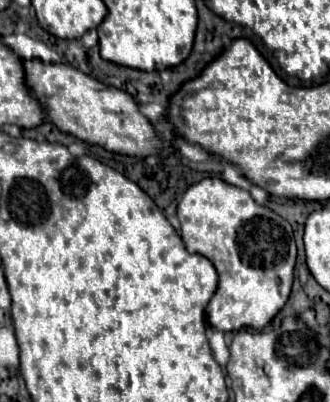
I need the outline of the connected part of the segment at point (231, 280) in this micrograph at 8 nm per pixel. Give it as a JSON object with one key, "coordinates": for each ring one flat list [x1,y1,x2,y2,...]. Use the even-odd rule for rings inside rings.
{"coordinates":[[213,177,187,189,177,207,181,237,189,253,207,257,219,275,219,287,207,305,213,329,263,329,287,303,295,267,295,239,289,221,265,205,257,205,249,191]]}

